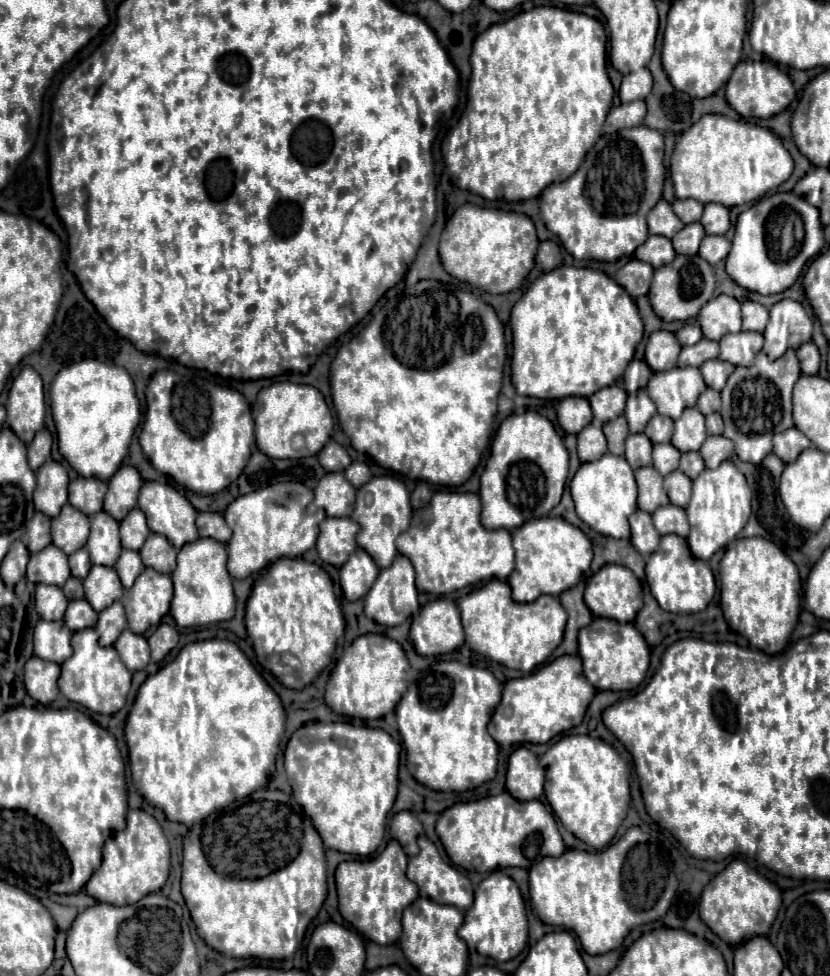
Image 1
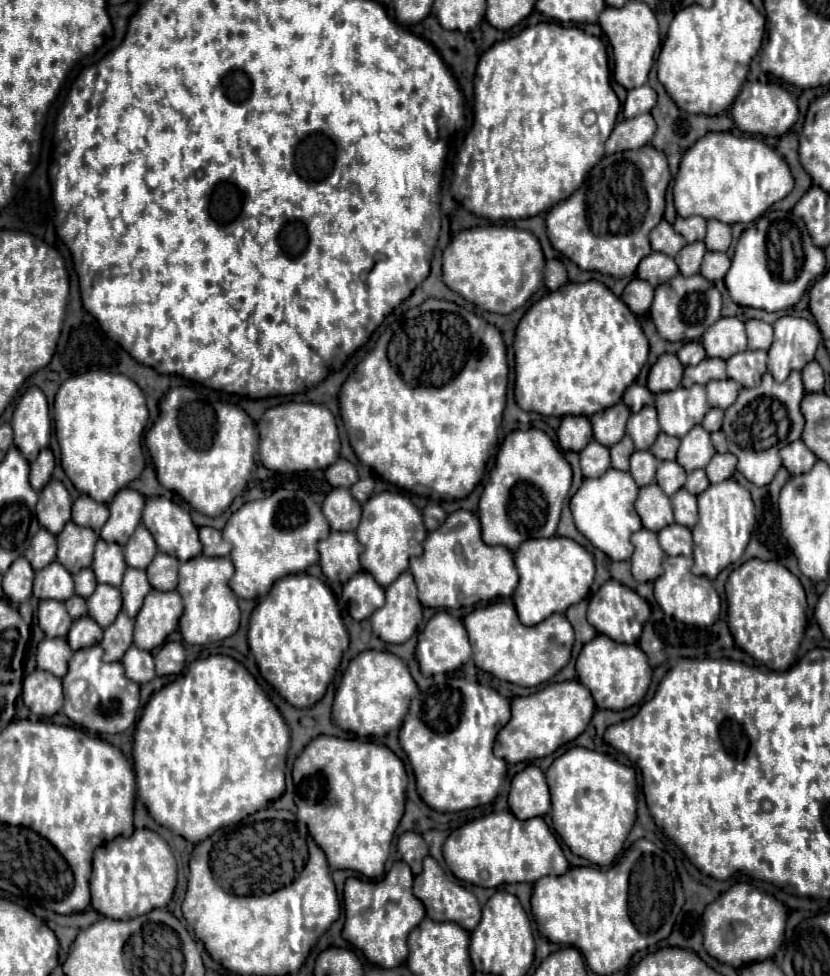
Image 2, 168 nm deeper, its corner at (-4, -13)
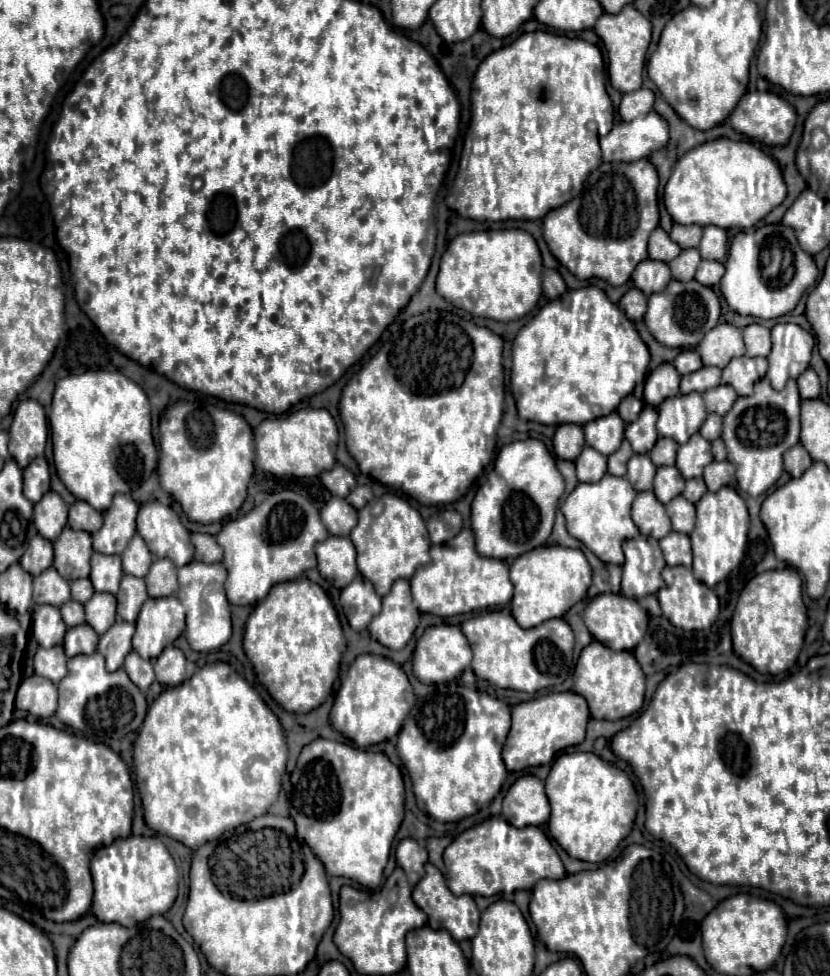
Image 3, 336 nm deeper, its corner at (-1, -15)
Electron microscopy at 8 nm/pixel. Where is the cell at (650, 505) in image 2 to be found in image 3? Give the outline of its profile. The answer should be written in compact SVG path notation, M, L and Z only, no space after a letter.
M653 491L637 493L631 515L633 515L633 521L637 523L637 529L647 537L661 539L671 531L671 523L665 513L665 507L663 503L657 501Z

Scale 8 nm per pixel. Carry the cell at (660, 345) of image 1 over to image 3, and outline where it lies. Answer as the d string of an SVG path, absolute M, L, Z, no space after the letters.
M671 363L659 365L647 377L645 391L643 391L645 403L651 407L657 407L665 399L677 397L679 395L679 379L681 379L681 375L677 373L677 369Z

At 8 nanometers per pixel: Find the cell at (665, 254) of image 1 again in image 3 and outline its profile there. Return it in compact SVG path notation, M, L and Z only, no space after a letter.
M653 259L641 261L633 271L633 283L637 289L641 289L645 295L653 295L657 291L665 291L667 283L671 281L669 265Z

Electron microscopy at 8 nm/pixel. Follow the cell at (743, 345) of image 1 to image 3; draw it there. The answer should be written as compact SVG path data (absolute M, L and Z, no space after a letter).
M741 357L733 359L729 367L723 369L723 383L735 387L737 395L751 395L753 385L765 377L767 359L765 357Z

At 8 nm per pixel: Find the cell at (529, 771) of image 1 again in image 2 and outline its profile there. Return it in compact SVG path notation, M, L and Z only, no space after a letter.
M528 765L520 773L514 775L508 807L518 819L542 817L550 811L550 793L546 785L546 777L540 767Z

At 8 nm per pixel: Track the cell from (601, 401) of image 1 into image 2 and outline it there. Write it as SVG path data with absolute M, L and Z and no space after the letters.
M622 401L608 409L602 409L600 413L594 413L590 417L592 429L594 429L594 439L606 447L612 447L616 441L620 441L624 437L628 417L630 417L630 409Z

